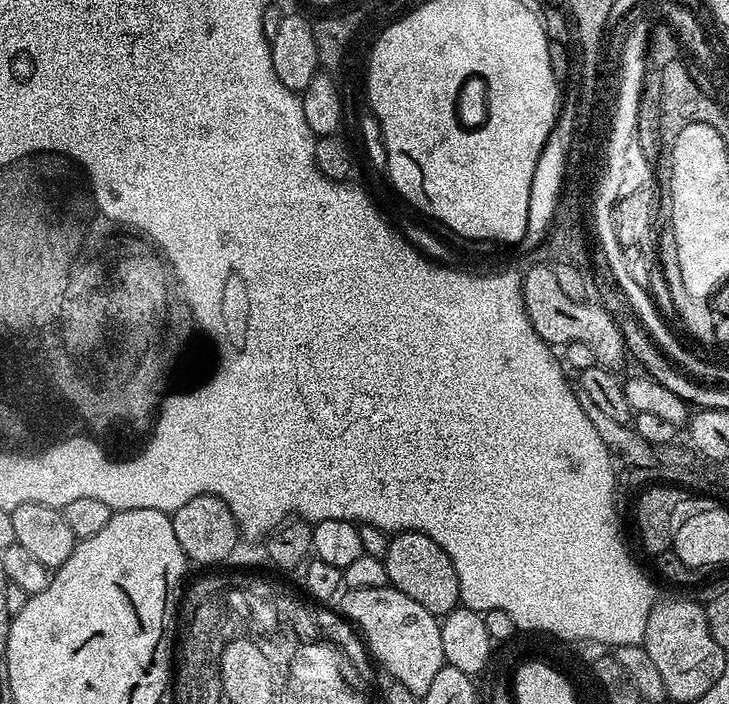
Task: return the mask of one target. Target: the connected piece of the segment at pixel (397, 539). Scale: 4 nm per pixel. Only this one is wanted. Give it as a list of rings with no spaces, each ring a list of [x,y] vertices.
[[[398,532],[388,541],[388,553],[383,560],[388,575],[388,584],[406,594],[406,598],[414,598],[422,610],[437,618],[443,618],[460,604],[460,587],[458,574],[454,570],[454,562],[450,562],[450,554],[421,532]]]

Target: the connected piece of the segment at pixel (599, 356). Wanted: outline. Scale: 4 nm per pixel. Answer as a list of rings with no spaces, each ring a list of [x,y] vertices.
[[[538,264],[532,267],[521,279],[524,309],[534,326],[535,332],[550,346],[563,346],[574,341],[585,342],[594,350],[596,363],[607,369],[616,368],[626,358],[624,339],[610,311],[592,304],[591,301],[576,301],[560,287],[555,269]]]

